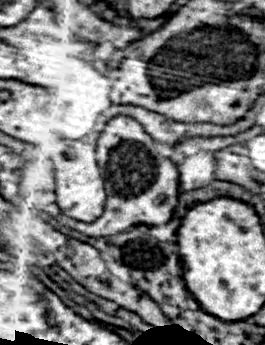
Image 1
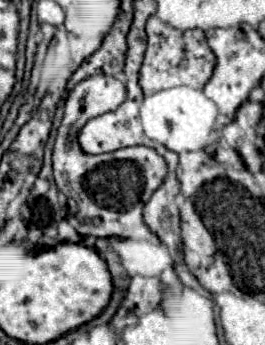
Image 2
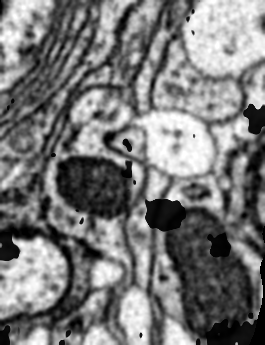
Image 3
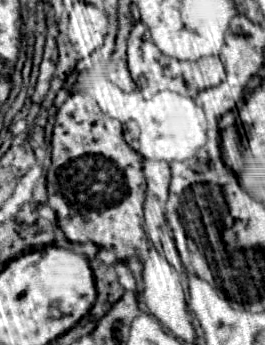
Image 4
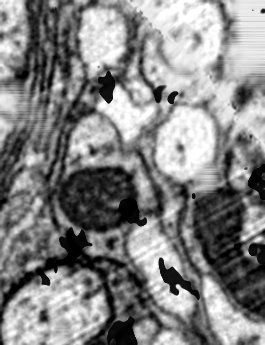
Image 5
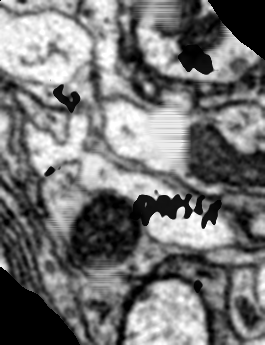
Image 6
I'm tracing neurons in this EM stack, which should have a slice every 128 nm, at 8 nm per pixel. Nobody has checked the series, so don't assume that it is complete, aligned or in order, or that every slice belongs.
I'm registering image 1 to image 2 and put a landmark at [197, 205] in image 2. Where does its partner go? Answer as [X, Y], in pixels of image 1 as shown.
[168, 104]

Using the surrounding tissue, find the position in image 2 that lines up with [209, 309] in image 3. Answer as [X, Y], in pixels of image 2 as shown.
[245, 273]

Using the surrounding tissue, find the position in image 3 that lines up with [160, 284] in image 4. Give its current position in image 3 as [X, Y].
[124, 297]

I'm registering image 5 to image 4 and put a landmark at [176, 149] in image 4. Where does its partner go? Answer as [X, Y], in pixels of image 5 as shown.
[194, 158]

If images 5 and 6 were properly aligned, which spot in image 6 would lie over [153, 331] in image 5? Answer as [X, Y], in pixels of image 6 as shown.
[245, 268]

